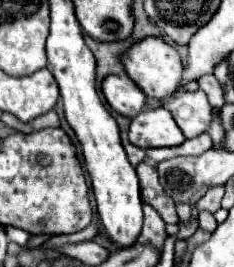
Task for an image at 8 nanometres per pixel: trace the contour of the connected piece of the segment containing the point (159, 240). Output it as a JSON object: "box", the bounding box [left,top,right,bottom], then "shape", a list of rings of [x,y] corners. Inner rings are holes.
{"box":[138,205,166,247],"shape":[[[144,205],[144,227],[138,237],[138,243],[152,243],[156,247],[162,247],[166,241],[166,231],[164,231],[164,221],[152,209],[150,205]]]}

